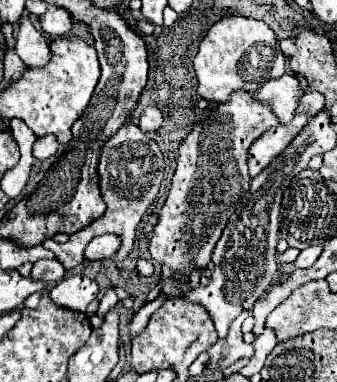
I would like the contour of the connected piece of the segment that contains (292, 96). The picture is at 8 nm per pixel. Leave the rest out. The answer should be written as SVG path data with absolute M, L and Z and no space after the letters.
M284 74L280 78L264 82L264 86L256 92L254 98L258 102L268 104L272 108L274 116L278 118L278 122L286 124L294 118L296 106L300 102L302 94L304 92L302 92L298 80L292 74Z

